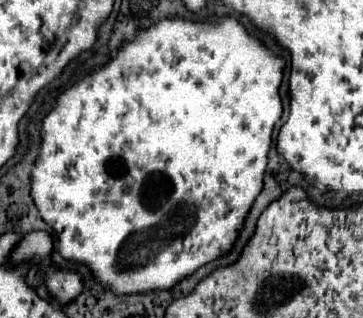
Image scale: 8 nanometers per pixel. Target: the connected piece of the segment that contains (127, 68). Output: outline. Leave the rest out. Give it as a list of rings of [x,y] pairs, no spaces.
[[[172,16],[172,18],[160,18],[156,24],[148,28],[138,28],[132,40],[122,42],[116,58],[112,58],[110,62],[106,62],[96,70],[90,70],[84,78],[80,78],[64,92],[60,92],[56,96],[54,108],[40,122],[42,144],[30,176],[32,202],[38,208],[44,222],[50,224],[52,230],[56,232],[60,256],[86,266],[92,272],[94,280],[104,290],[110,290],[118,296],[172,290],[178,282],[192,276],[198,268],[226,256],[240,236],[240,228],[244,226],[244,216],[248,216],[248,208],[252,208],[256,196],[264,186],[262,180],[272,144],[272,130],[274,130],[272,124],[276,124],[282,116],[282,100],[280,100],[282,72],[284,72],[284,58],[266,48],[264,42],[258,40],[256,36],[250,36],[246,26],[238,18],[210,16],[206,20],[190,20]]]

